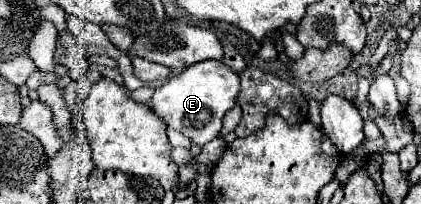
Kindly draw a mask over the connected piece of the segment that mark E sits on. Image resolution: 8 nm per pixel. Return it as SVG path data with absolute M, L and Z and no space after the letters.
M203 60L163 82L149 100L149 108L169 128L185 134L187 138L193 140L193 144L205 146L219 134L223 116L227 110L233 108L237 94L239 94L239 76L223 62Z

